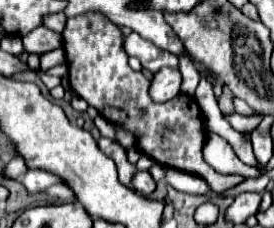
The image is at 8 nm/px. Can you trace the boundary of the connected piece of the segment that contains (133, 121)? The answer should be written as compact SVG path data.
M73 17L67 19L61 37L67 55L71 89L93 105L107 121L125 125L129 131L133 131L137 145L145 155L161 165L203 177L215 193L223 193L245 179L241 175L221 175L203 161L201 149L205 143L205 127L201 109L193 97L177 95L163 105L149 103L149 79L143 73L135 73L127 65L127 53L123 53L125 35L119 25L113 25L105 17Z

